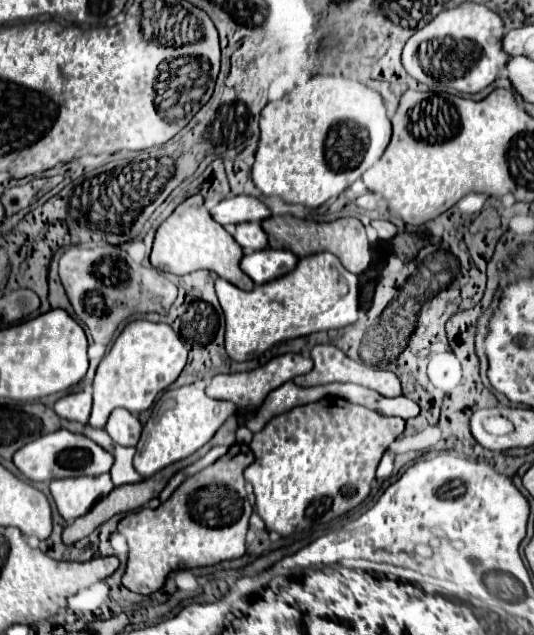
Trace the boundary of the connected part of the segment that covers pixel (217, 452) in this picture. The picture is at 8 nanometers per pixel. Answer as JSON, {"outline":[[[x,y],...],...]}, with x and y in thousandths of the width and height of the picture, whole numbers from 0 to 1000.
{"outline":[[[401,702],[386,718],[378,718],[378,721],[375,721],[375,724],[367,724],[363,731],[356,731],[356,734],[341,737],[337,743],[330,743],[330,746],[318,753],[318,759],[315,759],[315,765],[311,765],[307,778],[303,778],[303,787],[307,787],[311,781],[318,781],[318,778],[337,765],[337,759],[345,759],[348,753],[363,750],[363,746],[367,746],[367,743],[375,743],[378,737],[386,737],[386,734],[401,731],[401,728],[404,728],[408,721],[416,721],[423,712],[427,712],[427,706],[423,706],[423,702]]]}

